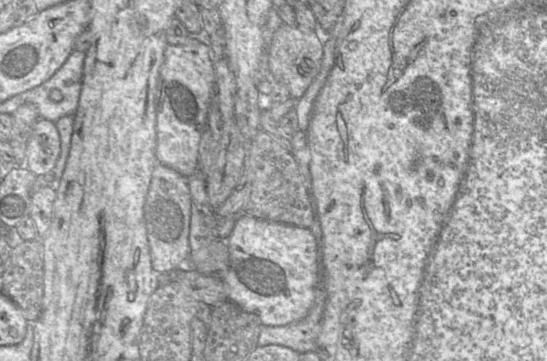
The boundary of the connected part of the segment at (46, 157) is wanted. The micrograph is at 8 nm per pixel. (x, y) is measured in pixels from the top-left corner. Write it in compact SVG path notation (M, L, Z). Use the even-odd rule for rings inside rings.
M39 118L27 141L25 166L38 177L51 172L60 155L60 135L53 121Z

